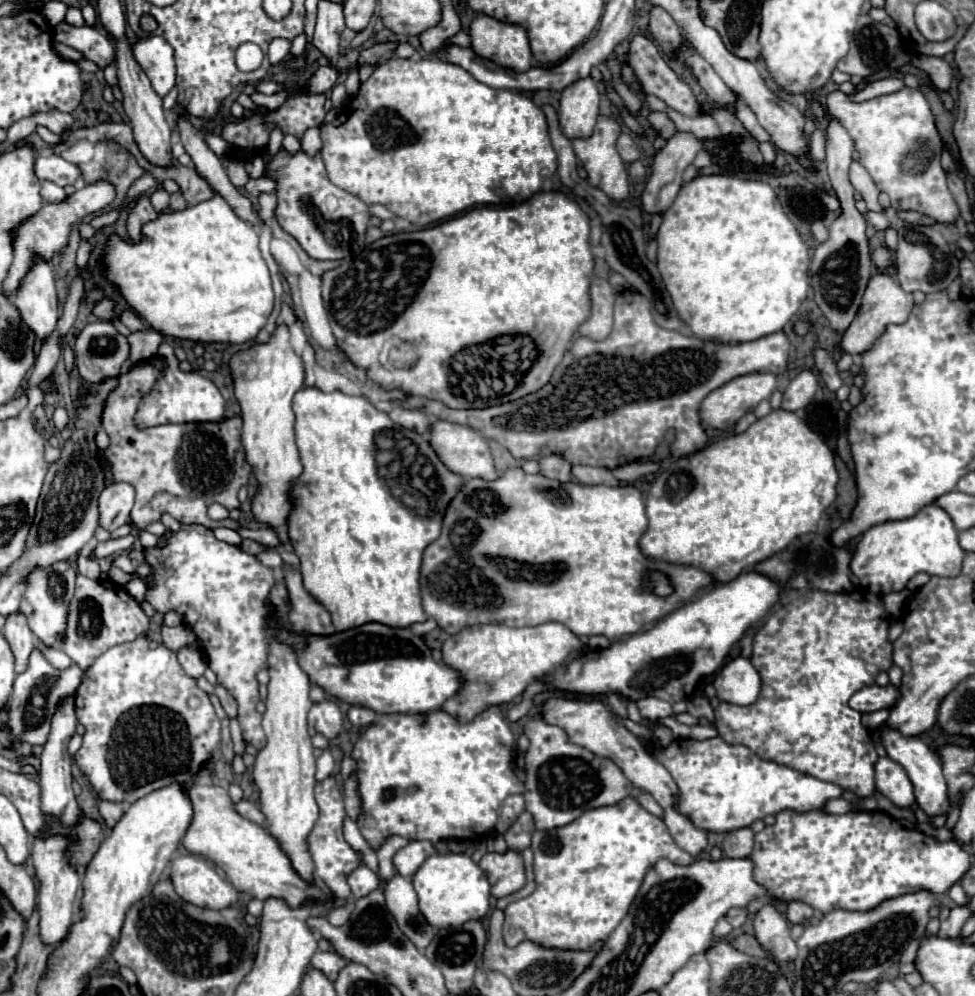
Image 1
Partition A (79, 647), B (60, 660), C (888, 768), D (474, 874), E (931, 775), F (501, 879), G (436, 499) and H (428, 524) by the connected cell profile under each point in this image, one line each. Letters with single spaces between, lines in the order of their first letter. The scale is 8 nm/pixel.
A
B
C
D
E
F
G H

